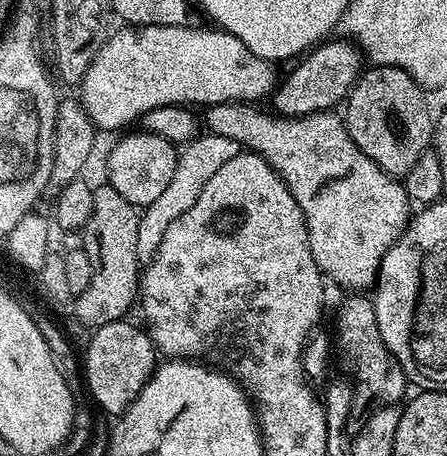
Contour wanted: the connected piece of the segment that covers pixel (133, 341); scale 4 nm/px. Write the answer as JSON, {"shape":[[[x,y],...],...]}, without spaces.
{"shape":[[[122,318],[92,329],[93,337],[85,348],[85,360],[83,356],[85,380],[93,391],[93,400],[103,411],[110,412],[110,417],[113,418],[129,409],[159,363],[159,353],[153,337],[144,327],[136,328],[127,321],[128,319]]]}

